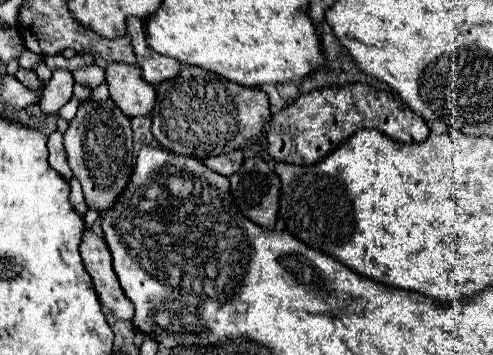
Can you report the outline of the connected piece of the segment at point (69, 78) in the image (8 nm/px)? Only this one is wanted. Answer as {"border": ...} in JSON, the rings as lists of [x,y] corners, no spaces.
{"border":[[[55,70],[51,80],[47,82],[41,100],[39,100],[39,108],[45,114],[57,116],[57,112],[61,110],[61,106],[65,106],[71,100],[71,92],[73,92],[73,74],[67,70]]]}

